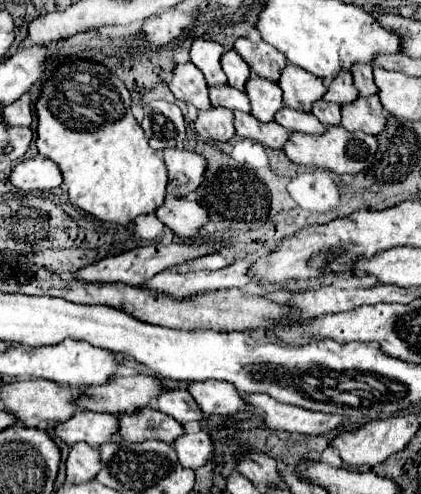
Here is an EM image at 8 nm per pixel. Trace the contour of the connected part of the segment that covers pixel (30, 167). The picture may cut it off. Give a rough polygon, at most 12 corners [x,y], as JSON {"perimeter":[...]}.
{"perimeter":[[45,157],[19,163],[9,179],[23,191],[51,191],[63,183]]}

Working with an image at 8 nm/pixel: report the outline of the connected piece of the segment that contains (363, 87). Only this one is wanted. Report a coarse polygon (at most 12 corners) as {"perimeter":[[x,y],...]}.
{"perimeter":[[357,63],[353,83],[361,97],[379,91],[373,83],[373,67]]}

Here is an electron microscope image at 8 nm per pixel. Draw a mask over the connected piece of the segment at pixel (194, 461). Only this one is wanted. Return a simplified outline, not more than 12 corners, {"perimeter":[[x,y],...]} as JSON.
{"perimeter":[[205,431],[185,433],[173,447],[181,465],[203,467],[213,455]]}

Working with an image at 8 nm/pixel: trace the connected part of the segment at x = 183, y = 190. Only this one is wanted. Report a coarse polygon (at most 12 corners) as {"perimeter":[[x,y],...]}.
{"perimeter":[[185,149],[163,151],[167,193],[187,197],[205,181],[207,161]]}

